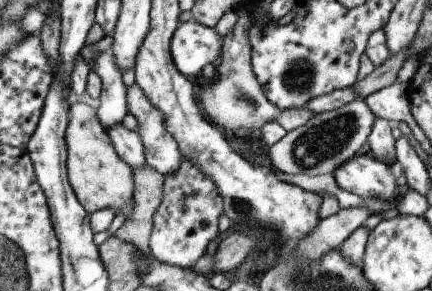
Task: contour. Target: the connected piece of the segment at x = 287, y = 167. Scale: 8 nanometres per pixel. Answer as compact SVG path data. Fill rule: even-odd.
M359 98L337 109L313 115L304 125L288 131L279 141L270 145L267 155L271 168L289 175L331 174L363 147L375 118Z

